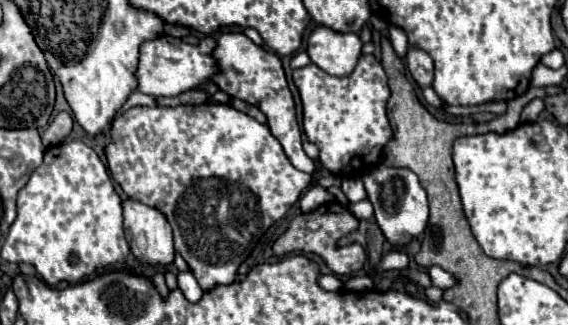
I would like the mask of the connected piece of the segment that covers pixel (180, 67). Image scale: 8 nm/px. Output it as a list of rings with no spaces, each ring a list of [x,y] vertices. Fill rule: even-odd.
[[[161,35],[157,39],[145,41],[139,49],[139,65],[137,65],[137,89],[145,95],[179,95],[187,89],[193,89],[207,81],[215,71],[215,61],[211,57],[211,51],[215,49],[215,39],[205,37],[199,45],[187,45],[181,39],[171,39],[167,35]]]

